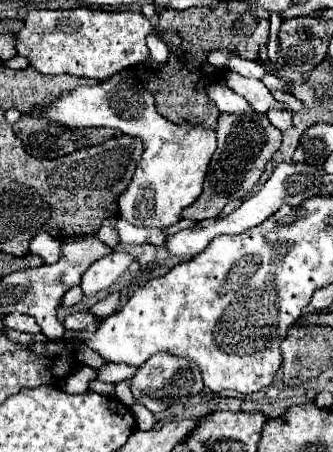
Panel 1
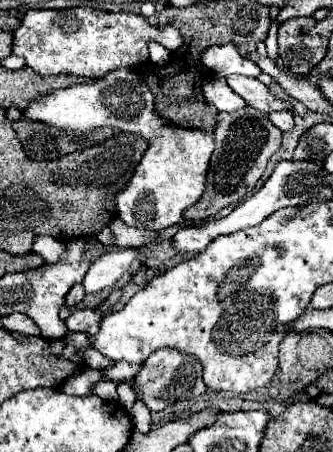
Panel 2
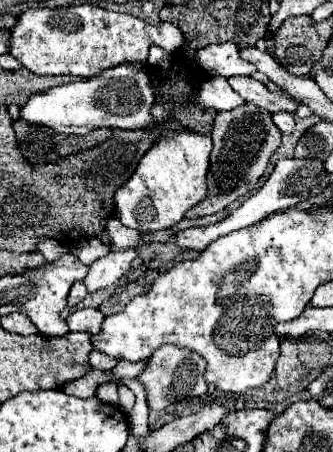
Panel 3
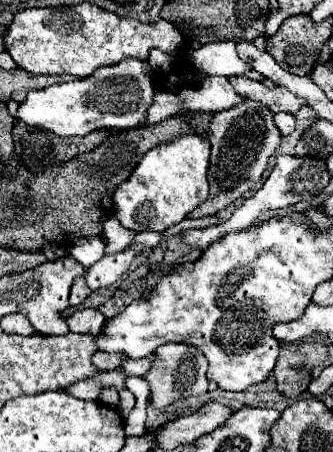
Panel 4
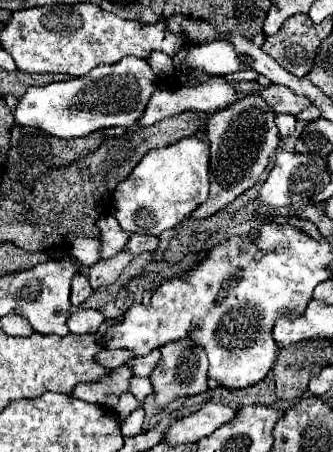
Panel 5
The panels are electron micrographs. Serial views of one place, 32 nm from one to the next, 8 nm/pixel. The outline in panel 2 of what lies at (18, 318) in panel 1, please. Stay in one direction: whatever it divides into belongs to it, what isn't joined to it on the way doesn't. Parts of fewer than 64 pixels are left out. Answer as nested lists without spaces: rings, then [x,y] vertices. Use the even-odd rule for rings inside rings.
[[[18,312],[4,316],[2,318],[2,326],[8,332],[20,332],[24,336],[38,336],[40,334],[40,330],[36,328],[34,320],[28,318],[28,316],[24,316],[24,314],[18,314]]]

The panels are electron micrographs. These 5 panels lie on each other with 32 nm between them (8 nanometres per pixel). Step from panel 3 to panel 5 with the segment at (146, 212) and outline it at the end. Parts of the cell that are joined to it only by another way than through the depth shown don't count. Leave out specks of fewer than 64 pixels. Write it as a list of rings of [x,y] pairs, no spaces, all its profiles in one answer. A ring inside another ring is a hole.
[[[182,138],[172,146],[150,150],[146,158],[132,170],[128,180],[122,180],[114,192],[114,218],[128,234],[154,234],[176,228],[190,212],[208,198],[208,144],[192,138]]]

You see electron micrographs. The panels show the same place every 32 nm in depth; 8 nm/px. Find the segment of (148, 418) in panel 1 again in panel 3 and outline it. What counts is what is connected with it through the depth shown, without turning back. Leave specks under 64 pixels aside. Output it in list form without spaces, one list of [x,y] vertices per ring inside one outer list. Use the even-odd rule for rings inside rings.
[[[138,378],[122,380],[122,384],[126,384],[126,386],[136,394],[132,412],[128,414],[128,432],[130,432],[132,436],[146,436],[150,430],[148,430],[149,410],[146,403],[144,384],[140,384]]]

